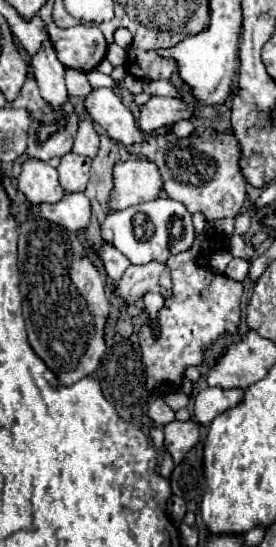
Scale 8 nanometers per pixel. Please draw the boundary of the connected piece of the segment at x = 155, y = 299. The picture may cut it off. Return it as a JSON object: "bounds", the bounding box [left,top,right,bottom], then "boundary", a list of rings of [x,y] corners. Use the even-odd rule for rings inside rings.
{"bounds":[143,294,163,326],"boundary":[[[145,294],[145,296],[143,296],[143,302],[145,302],[147,314],[149,314],[151,320],[153,320],[153,326],[157,326],[157,312],[159,312],[161,306],[163,306],[163,296],[161,296],[161,294]]]}

